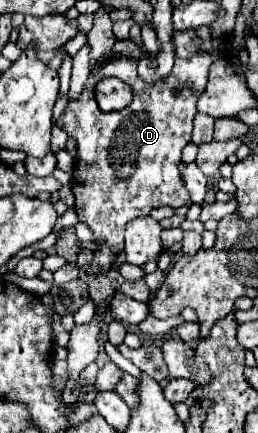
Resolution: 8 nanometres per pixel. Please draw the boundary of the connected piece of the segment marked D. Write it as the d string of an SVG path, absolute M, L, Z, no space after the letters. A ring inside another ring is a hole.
M176 30L176 32L172 32L172 44L176 48L174 50L174 68L166 78L148 84L136 72L138 60L126 58L126 56L110 56L106 66L90 72L82 94L76 100L70 100L64 114L56 120L56 126L62 128L76 142L76 164L74 164L74 172L72 172L72 192L76 196L74 210L76 210L80 222L90 226L90 230L94 232L94 240L98 242L98 252L94 254L94 260L92 260L94 272L110 270L112 254L122 250L124 228L132 218L146 216L146 214L150 214L150 210L160 208L160 206L180 208L182 204L190 202L188 190L184 188L184 182L182 182L182 176L178 170L180 156L182 156L182 148L190 142L192 120L196 114L196 102L206 88L208 70L214 60L224 56L226 42L222 38L212 38L214 50L206 52L200 48L200 38L196 36L196 30ZM104 76L116 76L134 88L134 100L130 106L126 106L120 112L102 112L98 108L92 90L94 90L94 84L98 80L102 80Z

